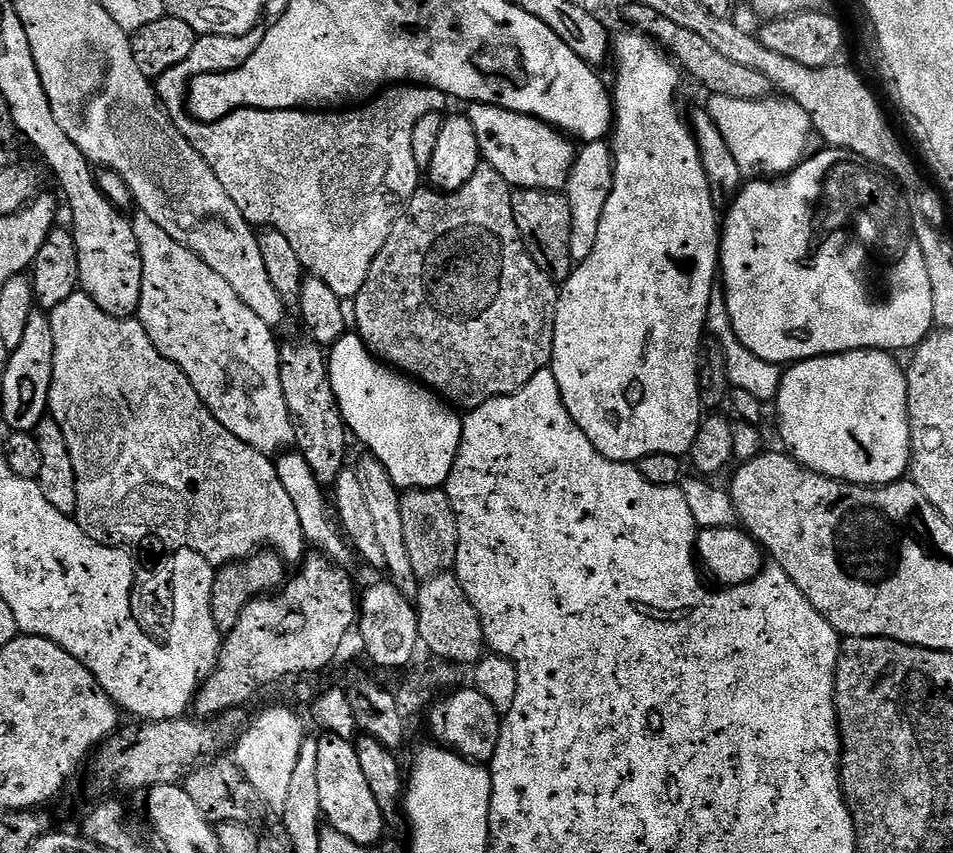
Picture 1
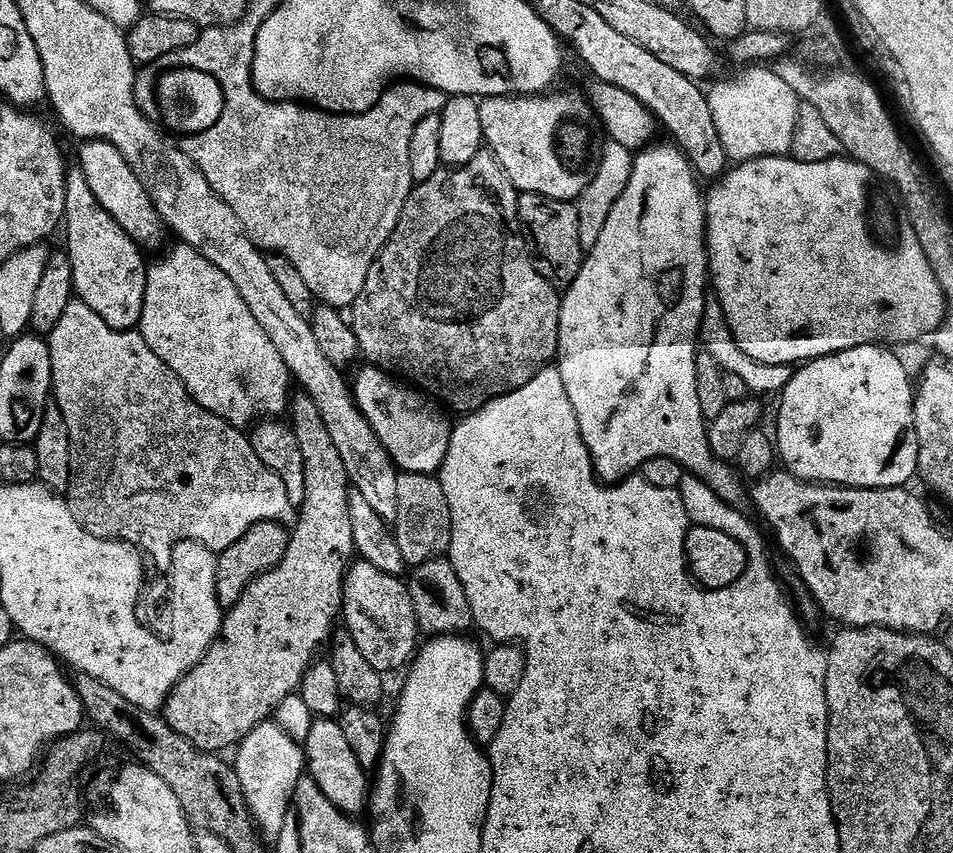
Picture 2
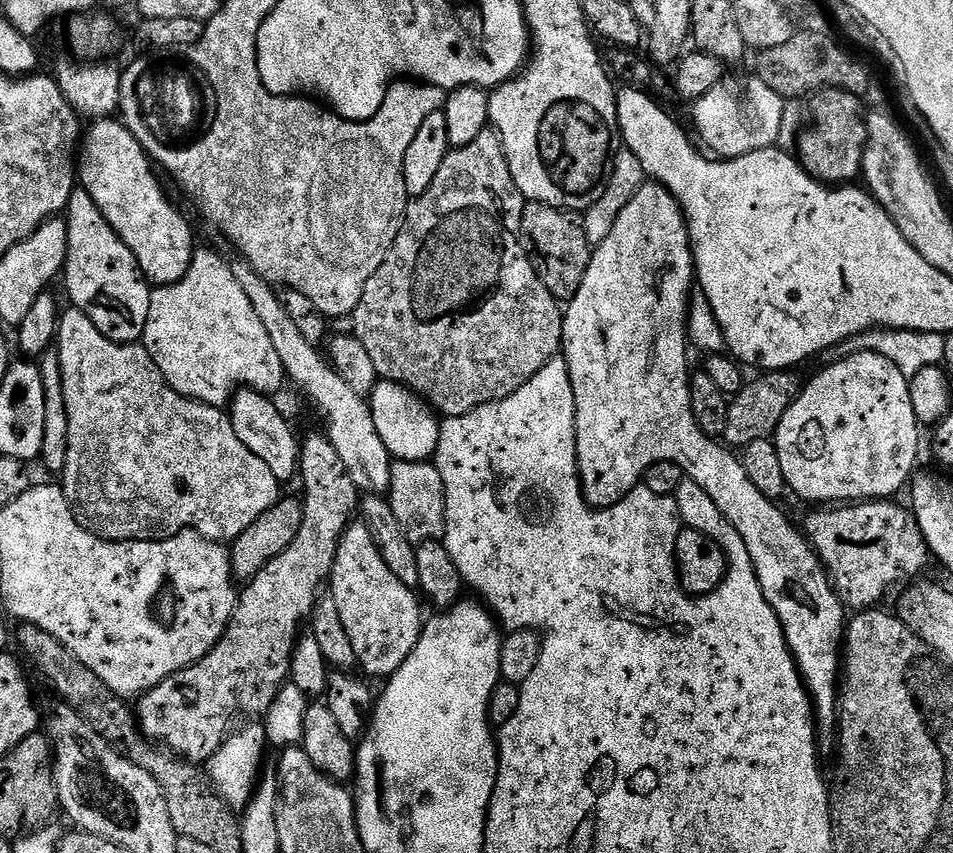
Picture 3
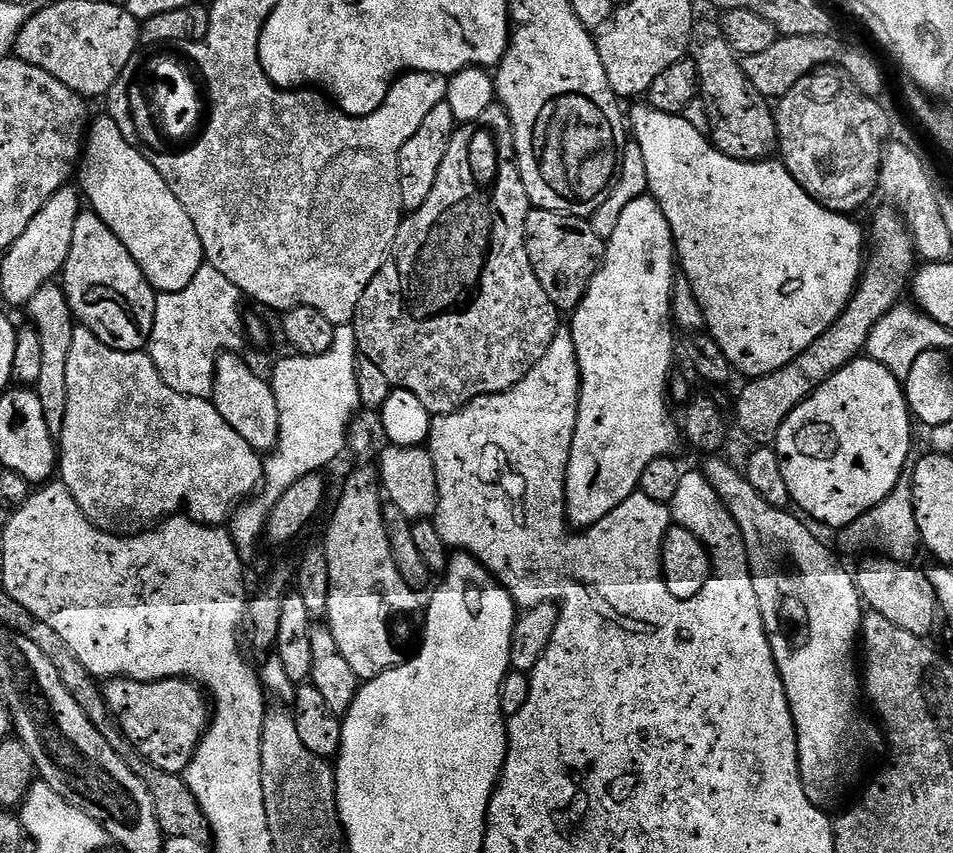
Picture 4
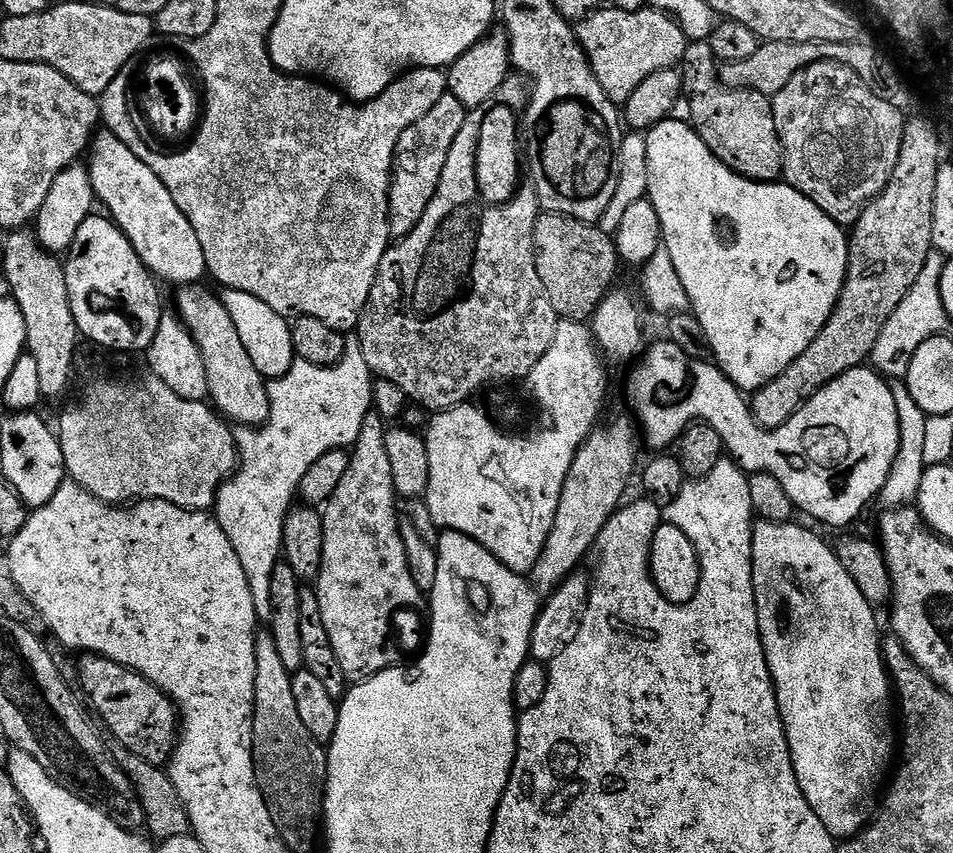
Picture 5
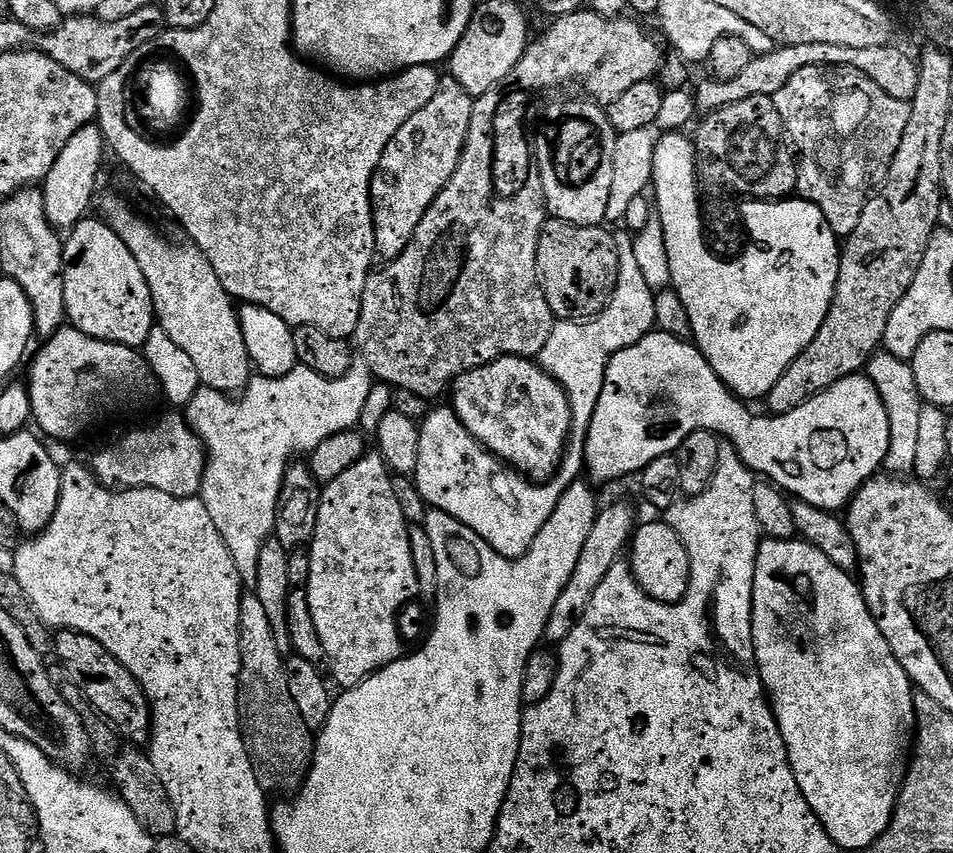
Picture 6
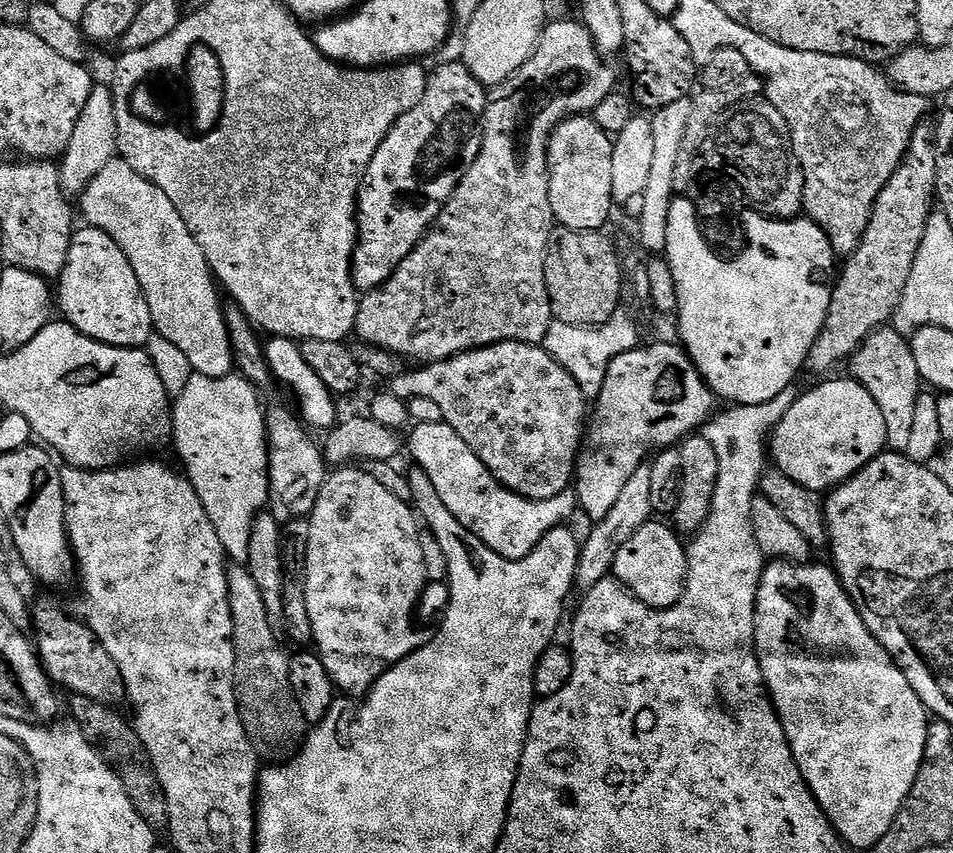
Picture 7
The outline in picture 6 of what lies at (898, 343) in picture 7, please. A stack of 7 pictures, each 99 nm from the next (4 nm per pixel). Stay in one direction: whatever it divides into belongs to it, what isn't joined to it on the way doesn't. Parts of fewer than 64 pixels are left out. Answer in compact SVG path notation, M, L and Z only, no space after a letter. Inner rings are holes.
M880 350L868 362L866 369L868 379L874 382L890 418L890 450L884 459L883 469L889 475L908 476L913 473L916 444L919 433L919 415L924 403L915 384L914 370L907 360L900 360L894 354Z

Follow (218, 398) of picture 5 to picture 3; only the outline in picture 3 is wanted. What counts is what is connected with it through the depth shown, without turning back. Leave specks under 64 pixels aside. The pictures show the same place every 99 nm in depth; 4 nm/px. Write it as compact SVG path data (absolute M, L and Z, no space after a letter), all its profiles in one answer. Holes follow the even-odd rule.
M241 388L230 401L230 415L234 434L238 434L239 440L246 445L246 450L258 454L270 470L281 482L295 477L298 472L300 458L300 440L292 433L286 417L280 413L280 408L275 404L271 395L255 392L252 388Z

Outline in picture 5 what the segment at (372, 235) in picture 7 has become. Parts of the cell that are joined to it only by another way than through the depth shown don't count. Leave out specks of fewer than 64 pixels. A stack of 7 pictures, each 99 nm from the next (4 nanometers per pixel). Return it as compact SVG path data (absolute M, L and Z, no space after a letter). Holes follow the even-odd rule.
M451 94L442 98L426 118L418 118L414 126L407 128L398 138L396 153L392 159L392 184L388 187L388 221L393 238L408 236L414 226L426 214L426 206L436 197L438 182L442 178L442 166L446 166L446 158L450 154L450 146L454 146L454 138L458 138L458 130L462 130L466 110L458 98Z

